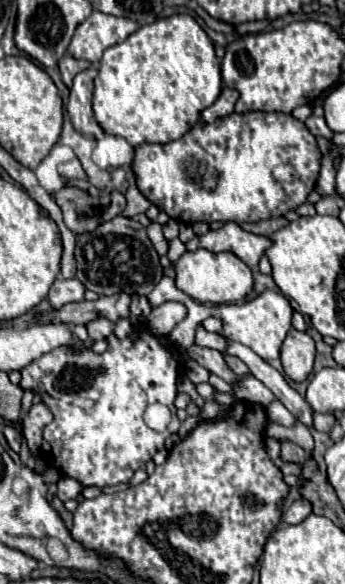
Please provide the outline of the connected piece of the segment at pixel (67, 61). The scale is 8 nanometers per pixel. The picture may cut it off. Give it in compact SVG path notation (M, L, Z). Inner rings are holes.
M66 54L66 56L60 60L60 74L62 74L62 82L70 88L70 86L72 86L74 76L76 76L78 72L82 72L82 70L90 68L90 66L92 66L90 62L86 62L86 60L76 60L74 56Z

